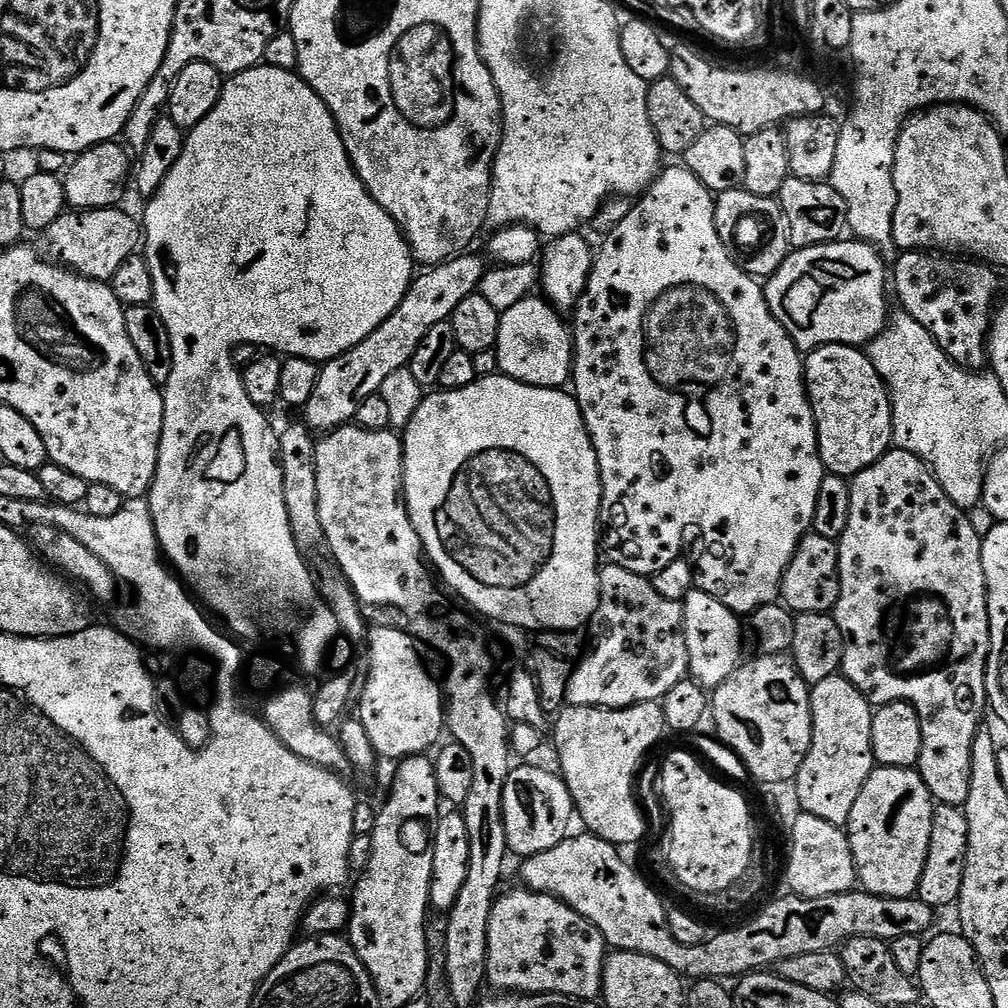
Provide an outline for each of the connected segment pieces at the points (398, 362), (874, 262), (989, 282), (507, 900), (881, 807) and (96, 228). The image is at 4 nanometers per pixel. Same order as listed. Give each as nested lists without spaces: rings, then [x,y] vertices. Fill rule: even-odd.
[[[465,254],[445,264],[429,267],[425,276],[417,275],[402,302],[366,339],[351,350],[327,361],[319,374],[314,394],[304,407],[304,422],[311,431],[323,434],[351,423],[358,406],[370,396],[377,395],[387,375],[407,367],[422,338],[430,334],[430,326],[452,317],[458,302],[479,289],[486,271],[485,257]]]
[[[841,238],[835,240],[832,244],[819,244],[818,246],[810,246],[809,248],[797,248],[789,251],[788,256],[782,262],[782,266],[778,266],[778,270],[772,276],[767,277],[766,283],[763,285],[764,296],[768,300],[773,314],[779,318],[788,329],[788,333],[792,335],[792,341],[795,342],[801,353],[807,354],[813,352],[814,349],[820,348],[824,344],[851,344],[853,346],[864,346],[873,340],[879,332],[882,331],[885,324],[890,319],[890,311],[888,312],[888,300],[884,297],[884,260],[871,244],[865,244],[862,240],[855,238]]]
[[[904,250],[896,260],[899,307],[922,322],[956,364],[980,370],[988,360],[988,338],[994,315],[992,299],[1000,288],[997,269],[968,258],[953,258],[932,250]]]
[[[517,886],[513,892],[506,892],[497,895],[490,914],[487,983],[508,994],[557,992],[563,996],[595,1001],[604,986],[604,935],[585,916],[578,914],[557,896],[549,896],[546,892],[533,892],[531,888],[523,886]]]
[[[873,768],[870,778],[862,786],[862,794],[854,801],[854,810],[846,825],[852,857],[861,889],[875,896],[906,898],[916,896],[922,882],[922,870],[926,870],[926,858],[930,854],[930,834],[934,830],[934,810],[937,801],[932,799],[926,782],[916,768]]]
[[[113,206],[110,208],[86,208],[83,210],[65,210],[60,217],[46,229],[48,244],[52,247],[52,252],[57,256],[63,267],[77,272],[80,276],[85,276],[91,280],[102,280],[111,282],[118,266],[126,262],[141,247],[142,244],[142,224],[128,212],[123,212],[123,207]]]

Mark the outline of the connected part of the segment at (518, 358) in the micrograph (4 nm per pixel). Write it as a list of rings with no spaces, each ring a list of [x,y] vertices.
[[[536,299],[518,302],[518,306],[510,306],[510,310],[501,315],[495,347],[498,366],[503,375],[523,384],[563,389],[572,378],[574,332],[569,321],[567,324],[547,299]]]

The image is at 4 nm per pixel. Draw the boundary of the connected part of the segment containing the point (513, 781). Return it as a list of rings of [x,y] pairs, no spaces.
[[[524,762],[521,766],[513,767],[512,773],[508,776],[506,790],[504,791],[504,821],[506,822],[506,838],[508,839],[509,853],[520,855],[520,858],[527,858],[534,854],[542,854],[542,850],[550,850],[558,846],[570,832],[568,827],[574,820],[574,805],[572,792],[568,789],[563,775],[551,772],[548,768],[535,768],[532,762]]]

